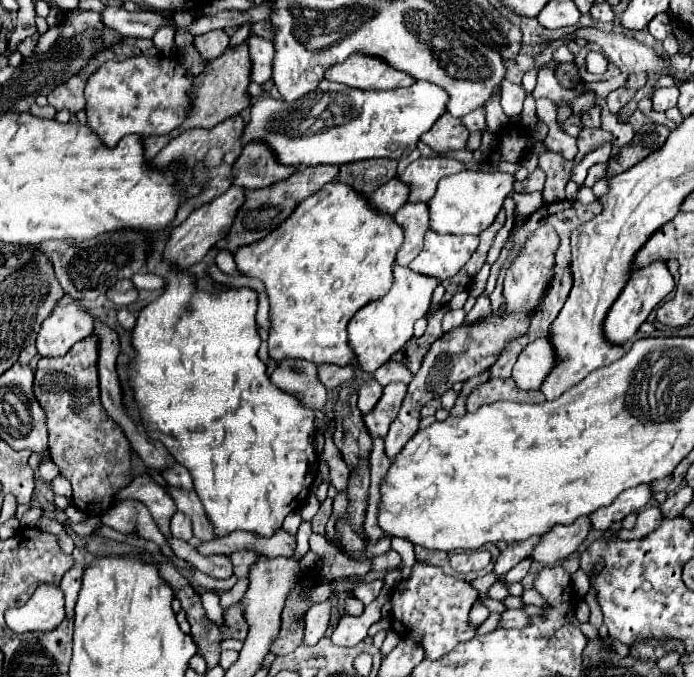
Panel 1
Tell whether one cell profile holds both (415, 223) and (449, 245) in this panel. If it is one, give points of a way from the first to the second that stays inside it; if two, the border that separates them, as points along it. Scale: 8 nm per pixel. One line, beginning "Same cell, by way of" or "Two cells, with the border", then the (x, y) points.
Two cells, with the border (408, 266), (418, 256), (418, 253), (422, 251), (423, 238), (429, 230)

